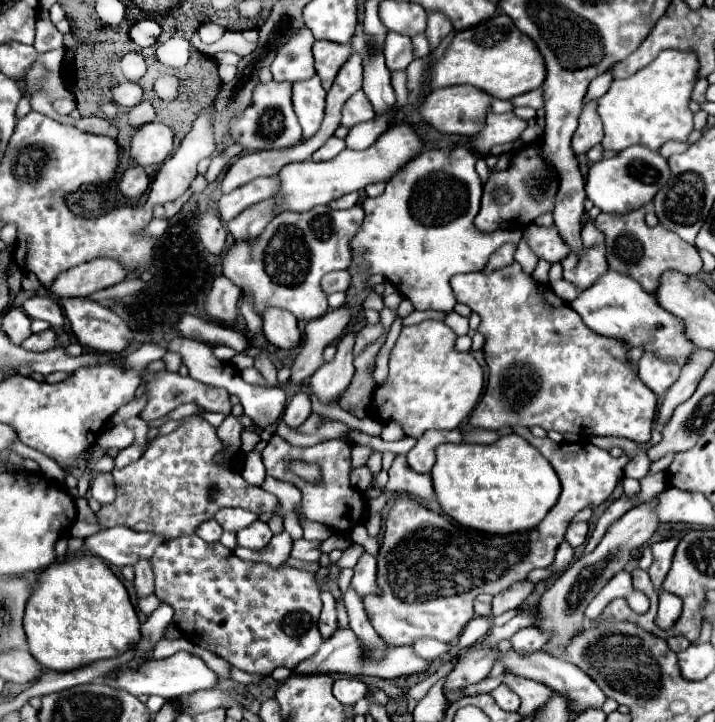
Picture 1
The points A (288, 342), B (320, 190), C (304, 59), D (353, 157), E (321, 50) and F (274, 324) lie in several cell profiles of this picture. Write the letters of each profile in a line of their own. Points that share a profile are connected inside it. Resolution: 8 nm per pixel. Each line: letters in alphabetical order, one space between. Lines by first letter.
A F
B D
C
E

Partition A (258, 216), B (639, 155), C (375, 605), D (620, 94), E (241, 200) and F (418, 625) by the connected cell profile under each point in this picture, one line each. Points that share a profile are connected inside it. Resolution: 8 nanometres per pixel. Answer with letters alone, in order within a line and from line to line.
A
B
C F
D
E

